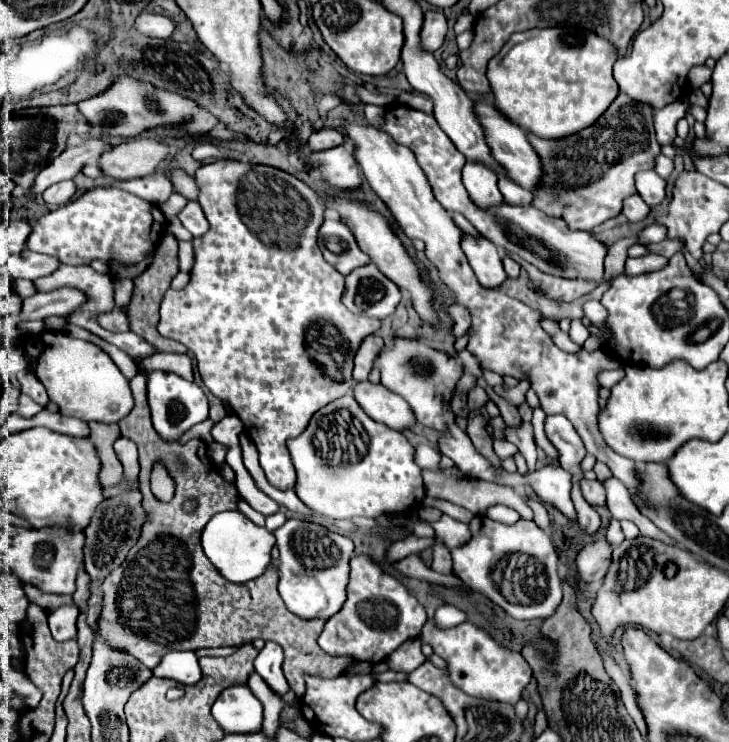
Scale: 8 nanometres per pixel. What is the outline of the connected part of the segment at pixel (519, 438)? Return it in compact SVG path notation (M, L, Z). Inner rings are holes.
M522 421L522 425L518 427L504 427L504 435L506 441L514 443L518 447L518 451L524 455L528 469L534 471L534 463L536 463L536 445L532 443L532 425L528 421Z

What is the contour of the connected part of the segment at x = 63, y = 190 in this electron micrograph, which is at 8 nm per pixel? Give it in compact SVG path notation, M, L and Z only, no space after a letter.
M62 181L62 183L56 183L56 185L52 185L44 191L44 201L50 203L50 205L64 205L72 199L74 193L76 193L74 183L72 181Z

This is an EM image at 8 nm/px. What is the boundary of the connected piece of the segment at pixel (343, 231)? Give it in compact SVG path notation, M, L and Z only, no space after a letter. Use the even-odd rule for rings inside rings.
M326 219L318 233L318 245L324 259L342 275L370 263L368 253L360 249L352 231L340 219Z

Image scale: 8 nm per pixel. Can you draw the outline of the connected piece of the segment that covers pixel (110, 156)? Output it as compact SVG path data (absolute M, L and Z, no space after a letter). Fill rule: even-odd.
M130 139L108 147L100 155L98 165L104 175L126 181L152 175L166 155L168 147L156 139Z

